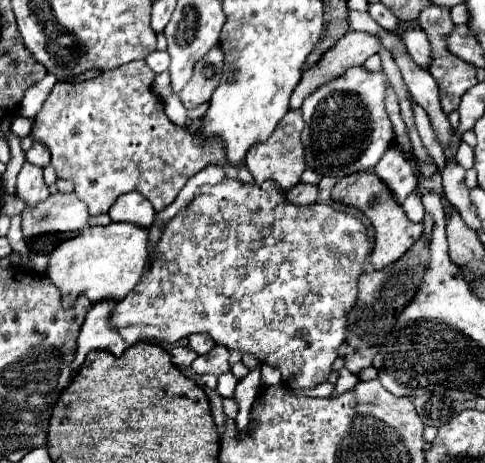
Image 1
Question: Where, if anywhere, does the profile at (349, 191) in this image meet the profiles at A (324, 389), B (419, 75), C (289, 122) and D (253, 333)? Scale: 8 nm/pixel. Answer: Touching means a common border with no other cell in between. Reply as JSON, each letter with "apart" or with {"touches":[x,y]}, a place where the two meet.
{"A":"apart","B":"apart","C":"apart","D":{"touches":[369,255]}}

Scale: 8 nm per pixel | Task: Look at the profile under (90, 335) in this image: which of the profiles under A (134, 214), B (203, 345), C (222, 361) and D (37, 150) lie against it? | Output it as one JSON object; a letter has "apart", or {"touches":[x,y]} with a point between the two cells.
{"A":"apart","B":"apart","C":"apart","D":"apart"}

